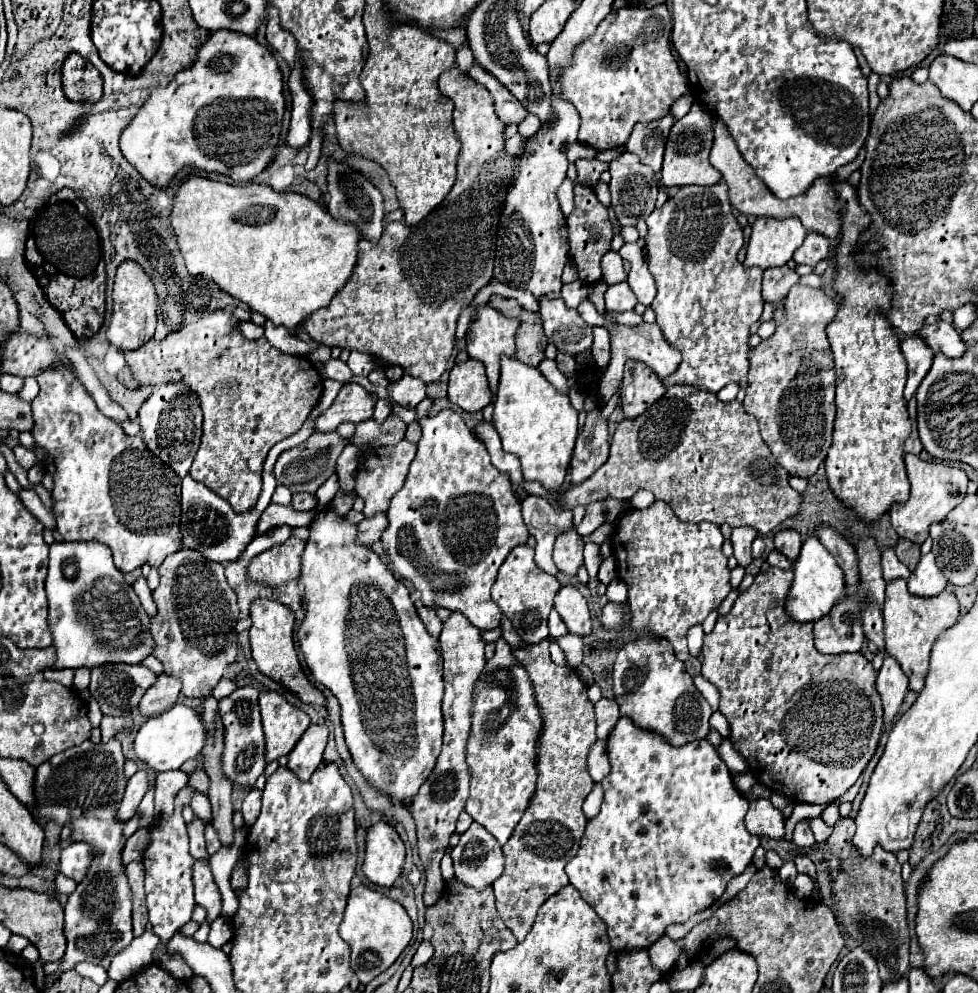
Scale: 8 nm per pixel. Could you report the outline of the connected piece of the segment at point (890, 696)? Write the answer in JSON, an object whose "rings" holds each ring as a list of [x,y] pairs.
{"rings":[[[886,657],[882,669],[878,671],[876,691],[884,703],[884,729],[888,729],[898,715],[902,699],[908,691],[908,677],[892,657]]]}

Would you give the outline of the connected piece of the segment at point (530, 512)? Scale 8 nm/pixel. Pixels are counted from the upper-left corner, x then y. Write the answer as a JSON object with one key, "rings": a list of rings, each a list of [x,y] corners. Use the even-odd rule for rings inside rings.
{"rings":[[[528,495],[522,501],[522,513],[530,535],[536,537],[536,565],[556,575],[558,569],[552,561],[552,545],[558,533],[564,533],[572,527],[572,511],[556,513],[544,497]]]}

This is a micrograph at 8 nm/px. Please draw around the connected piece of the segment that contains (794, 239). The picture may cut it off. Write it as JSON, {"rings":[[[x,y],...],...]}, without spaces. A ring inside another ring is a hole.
{"rings":[[[758,217],[752,223],[752,237],[750,237],[748,247],[746,247],[744,265],[746,267],[760,267],[760,269],[786,265],[792,259],[792,253],[802,245],[804,237],[806,237],[806,229],[794,217],[792,219],[782,219],[782,221],[772,219],[772,217]]]}

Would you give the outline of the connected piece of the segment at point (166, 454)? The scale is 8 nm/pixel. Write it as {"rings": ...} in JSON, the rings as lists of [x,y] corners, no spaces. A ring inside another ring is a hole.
{"rings":[[[184,385],[158,387],[140,407],[138,421],[148,451],[152,451],[162,463],[174,469],[178,477],[188,475],[202,437],[202,413],[198,409],[196,395]]]}

